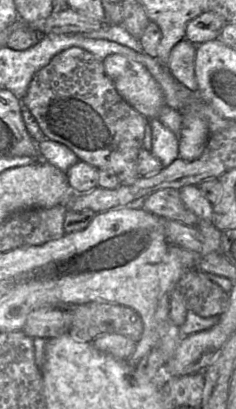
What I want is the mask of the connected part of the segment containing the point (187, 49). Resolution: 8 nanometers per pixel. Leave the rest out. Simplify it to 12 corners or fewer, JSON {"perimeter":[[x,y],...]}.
{"perimeter":[[186,39],[171,50],[167,68],[198,92],[194,72],[196,45]]}

